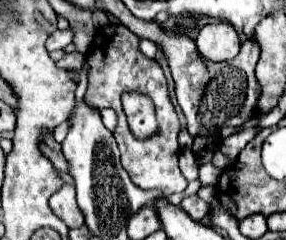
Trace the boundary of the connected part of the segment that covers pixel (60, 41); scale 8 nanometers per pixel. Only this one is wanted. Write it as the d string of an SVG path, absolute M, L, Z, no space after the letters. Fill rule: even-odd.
M65 29L65 31L55 31L55 33L53 33L53 35L45 41L45 47L47 47L47 51L51 53L51 51L57 51L57 49L67 47L67 45L71 43L71 39L73 39L71 29Z

